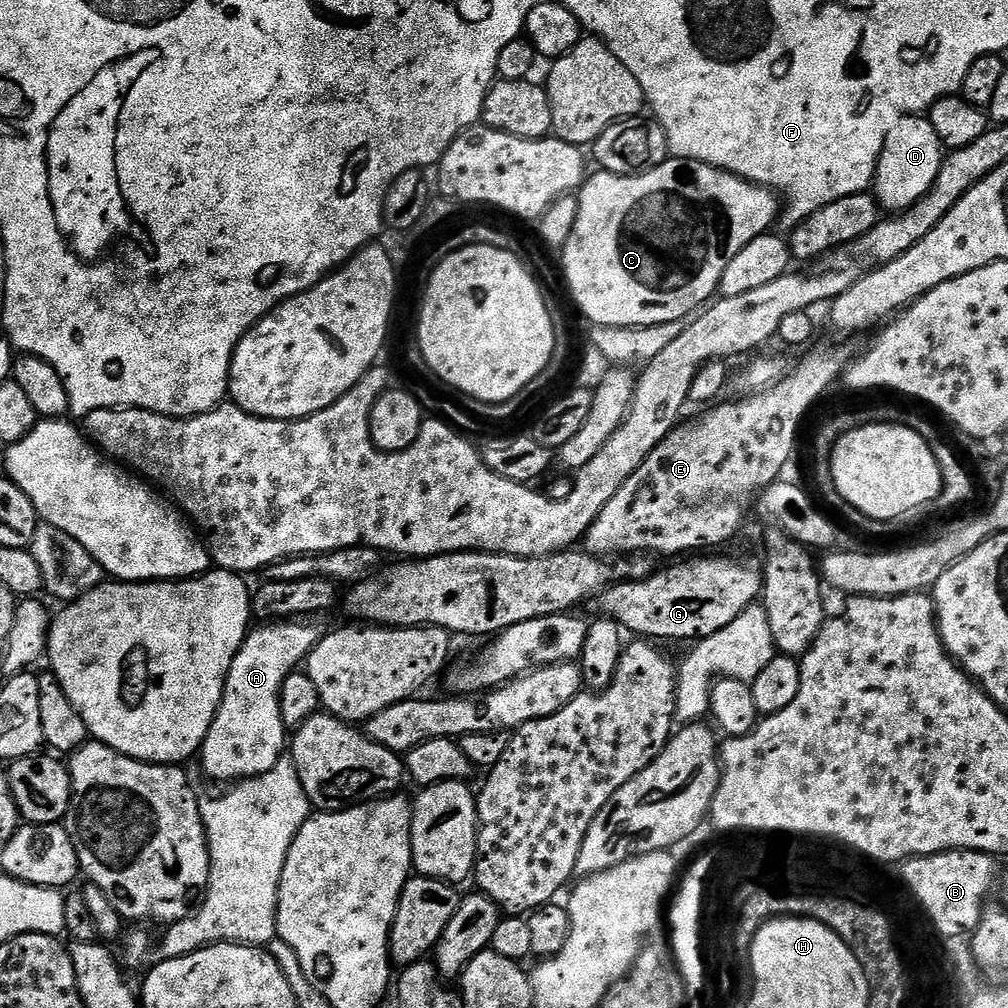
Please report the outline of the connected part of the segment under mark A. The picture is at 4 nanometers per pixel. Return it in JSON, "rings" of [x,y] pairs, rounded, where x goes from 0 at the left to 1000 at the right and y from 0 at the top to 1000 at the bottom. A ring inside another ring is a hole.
{"rings":[[[262,617],[254,622],[247,626],[246,632],[242,634],[242,640],[236,645],[228,661],[222,691],[196,747],[196,755],[198,754],[203,768],[210,774],[247,774],[264,768],[280,753],[284,746],[284,723],[278,703],[280,677],[284,677],[288,668],[295,666],[305,656],[306,650],[312,645],[319,630],[318,624],[313,624],[310,617]]]}

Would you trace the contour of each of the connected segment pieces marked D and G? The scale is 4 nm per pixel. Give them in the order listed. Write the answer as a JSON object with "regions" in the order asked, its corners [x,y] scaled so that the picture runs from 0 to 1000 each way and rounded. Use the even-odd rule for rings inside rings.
{"regions":[[[[897,115],[879,133],[873,160],[869,166],[867,193],[876,209],[892,212],[905,206],[927,185],[938,154],[924,118],[912,115]]],[[[687,554],[684,560],[675,560],[679,558],[673,558],[669,563],[663,563],[660,567],[655,565],[650,566],[647,570],[642,571],[639,575],[620,575],[618,577],[608,577],[595,588],[594,591],[590,592],[589,600],[596,612],[600,615],[608,615],[610,619],[615,620],[616,624],[620,628],[632,627],[632,632],[635,633],[646,633],[648,636],[656,637],[655,635],[687,635],[693,637],[698,632],[704,629],[712,629],[712,625],[716,625],[716,621],[724,621],[724,617],[728,617],[728,613],[732,613],[732,609],[736,609],[745,599],[751,598],[755,594],[756,584],[758,582],[758,572],[755,564],[750,563],[746,560],[741,560],[738,556],[690,556],[694,554]]]]}

